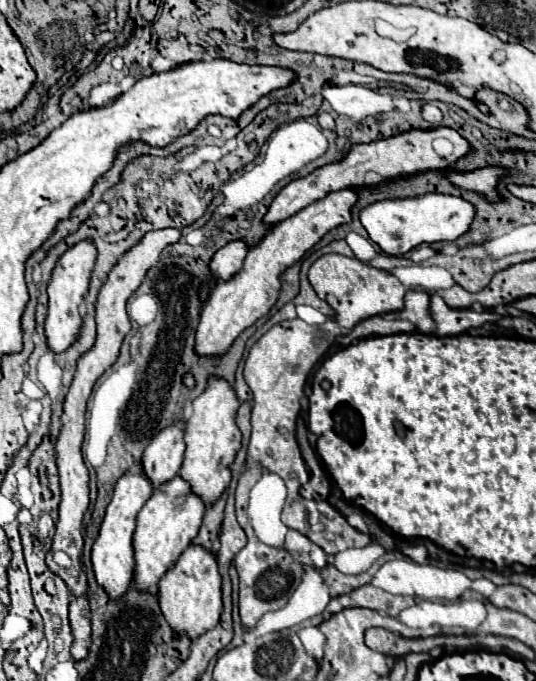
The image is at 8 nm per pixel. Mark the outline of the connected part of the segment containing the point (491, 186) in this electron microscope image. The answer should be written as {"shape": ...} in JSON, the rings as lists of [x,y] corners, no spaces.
{"shape":[[[475,170],[475,172],[467,172],[467,174],[449,172],[447,176],[451,178],[451,182],[455,182],[455,186],[465,188],[465,190],[475,190],[475,192],[487,196],[487,200],[499,202],[499,196],[495,192],[499,174],[507,174],[507,172],[505,170]]]}

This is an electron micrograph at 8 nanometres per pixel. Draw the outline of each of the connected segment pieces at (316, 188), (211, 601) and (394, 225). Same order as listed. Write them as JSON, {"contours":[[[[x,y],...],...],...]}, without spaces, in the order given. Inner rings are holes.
{"contours":[[[[437,128],[437,130],[409,130],[403,134],[397,134],[395,138],[387,138],[383,142],[371,142],[371,144],[359,144],[359,146],[351,146],[351,150],[347,152],[347,158],[343,158],[343,162],[335,162],[335,164],[327,164],[323,168],[317,168],[315,172],[311,172],[305,178],[297,178],[293,182],[289,182],[279,196],[273,200],[265,222],[267,224],[277,224],[283,222],[287,218],[291,218],[293,214],[297,214],[299,210],[303,210],[305,206],[313,204],[315,200],[325,198],[329,192],[337,192],[343,188],[351,188],[351,186],[361,186],[363,184],[363,176],[365,172],[373,170],[377,174],[381,174],[383,178],[391,178],[391,174],[417,174],[419,170],[443,170],[451,164],[455,164],[459,158],[463,158],[463,154],[467,154],[467,150],[471,150],[469,142],[465,138],[461,138],[455,130],[451,128]],[[437,138],[445,138],[447,142],[451,142],[453,150],[445,156],[439,156],[433,148],[433,140]]],[[[189,544],[189,548],[177,558],[177,562],[159,580],[159,606],[169,626],[177,634],[187,634],[197,638],[199,634],[211,630],[219,622],[221,606],[221,574],[217,568],[217,558],[213,552],[199,544]]],[[[423,194],[413,198],[379,200],[365,206],[359,212],[359,220],[369,234],[369,240],[375,242],[389,256],[407,254],[409,250],[421,244],[435,244],[443,240],[453,242],[471,228],[473,218],[475,218],[475,206],[471,202],[445,194]]]]}

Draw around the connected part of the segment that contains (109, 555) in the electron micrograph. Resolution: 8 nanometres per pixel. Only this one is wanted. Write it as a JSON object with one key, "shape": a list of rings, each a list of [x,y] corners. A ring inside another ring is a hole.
{"shape":[[[141,464],[127,470],[115,484],[113,498],[111,498],[111,502],[107,506],[103,524],[99,528],[99,536],[97,536],[97,540],[93,544],[93,552],[91,552],[95,578],[111,598],[119,598],[121,594],[125,594],[125,590],[129,588],[129,584],[133,580],[133,568],[135,568],[133,532],[135,532],[137,514],[143,508],[143,504],[147,502],[147,498],[151,496],[151,490],[153,490],[153,484],[147,478]]]}

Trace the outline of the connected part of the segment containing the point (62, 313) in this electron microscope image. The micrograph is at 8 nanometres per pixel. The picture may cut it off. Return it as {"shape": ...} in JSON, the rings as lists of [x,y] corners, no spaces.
{"shape":[[[79,242],[73,248],[69,248],[57,262],[51,282],[47,286],[47,294],[49,294],[49,312],[47,312],[47,322],[45,322],[45,336],[47,336],[47,344],[49,350],[59,354],[65,352],[71,344],[77,342],[81,326],[83,326],[83,316],[79,314],[79,304],[83,302],[87,290],[89,290],[89,278],[95,266],[95,256],[97,250],[93,246],[93,242]]]}

